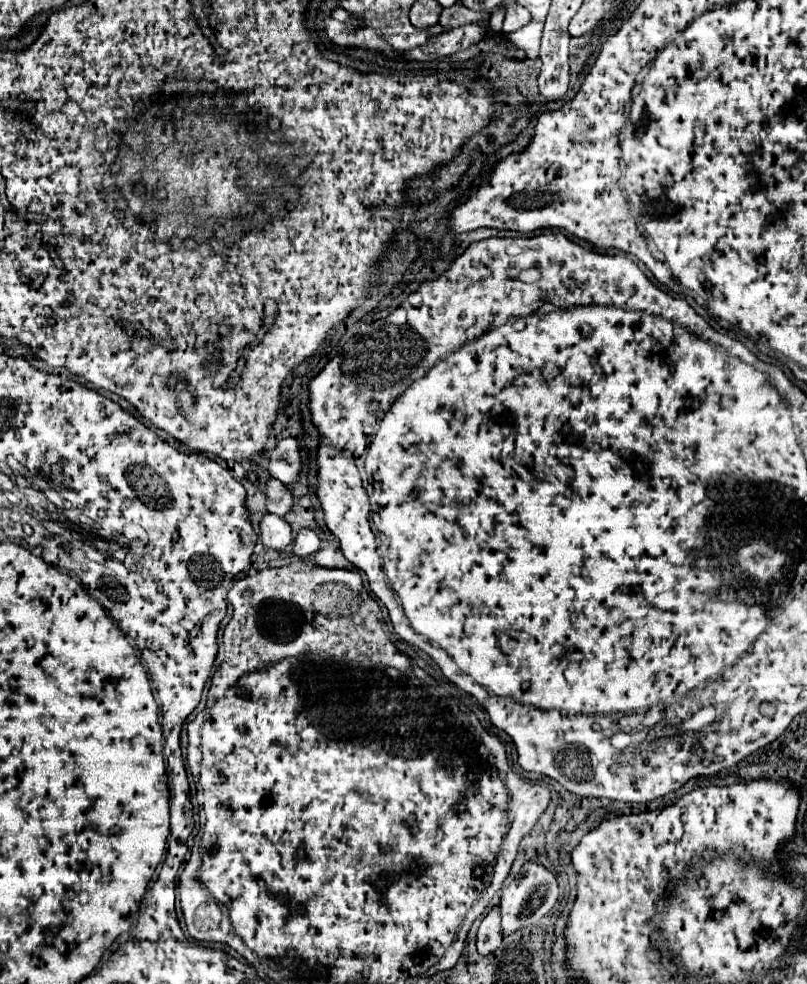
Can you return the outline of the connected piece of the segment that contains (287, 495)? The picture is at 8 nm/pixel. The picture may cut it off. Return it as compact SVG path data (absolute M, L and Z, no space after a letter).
M271 479L267 483L267 499L269 499L267 511L279 517L285 517L293 509L293 503L295 503L295 495L291 493L291 489L277 479Z

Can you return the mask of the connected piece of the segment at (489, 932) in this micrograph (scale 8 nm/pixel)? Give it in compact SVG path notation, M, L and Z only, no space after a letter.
M495 905L481 921L477 931L477 951L481 955L493 953L501 945L501 909Z

